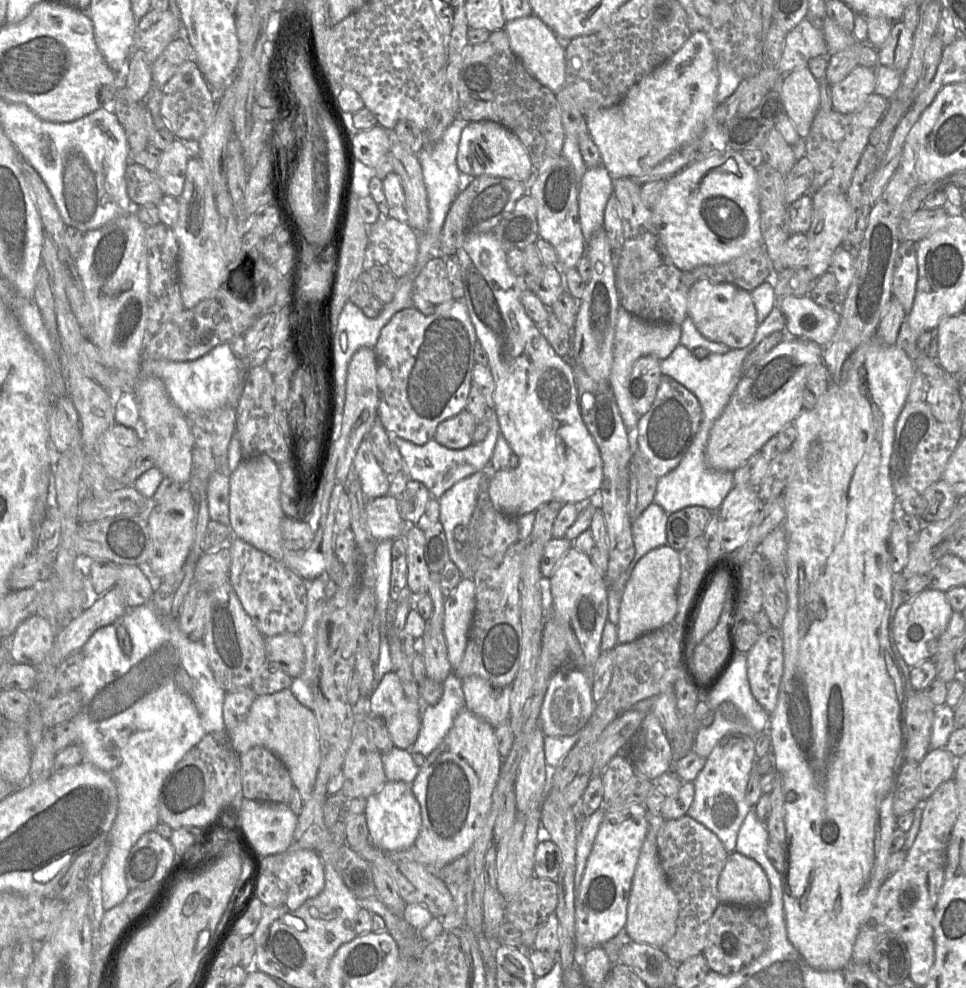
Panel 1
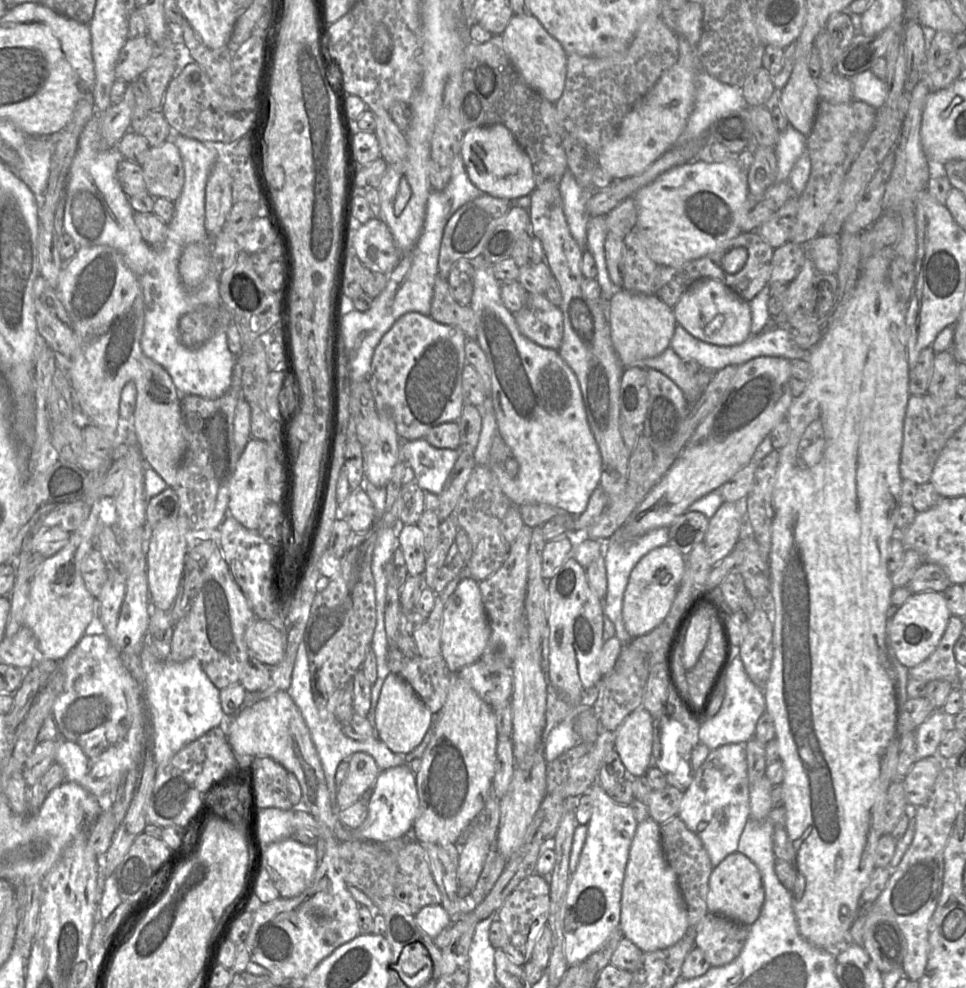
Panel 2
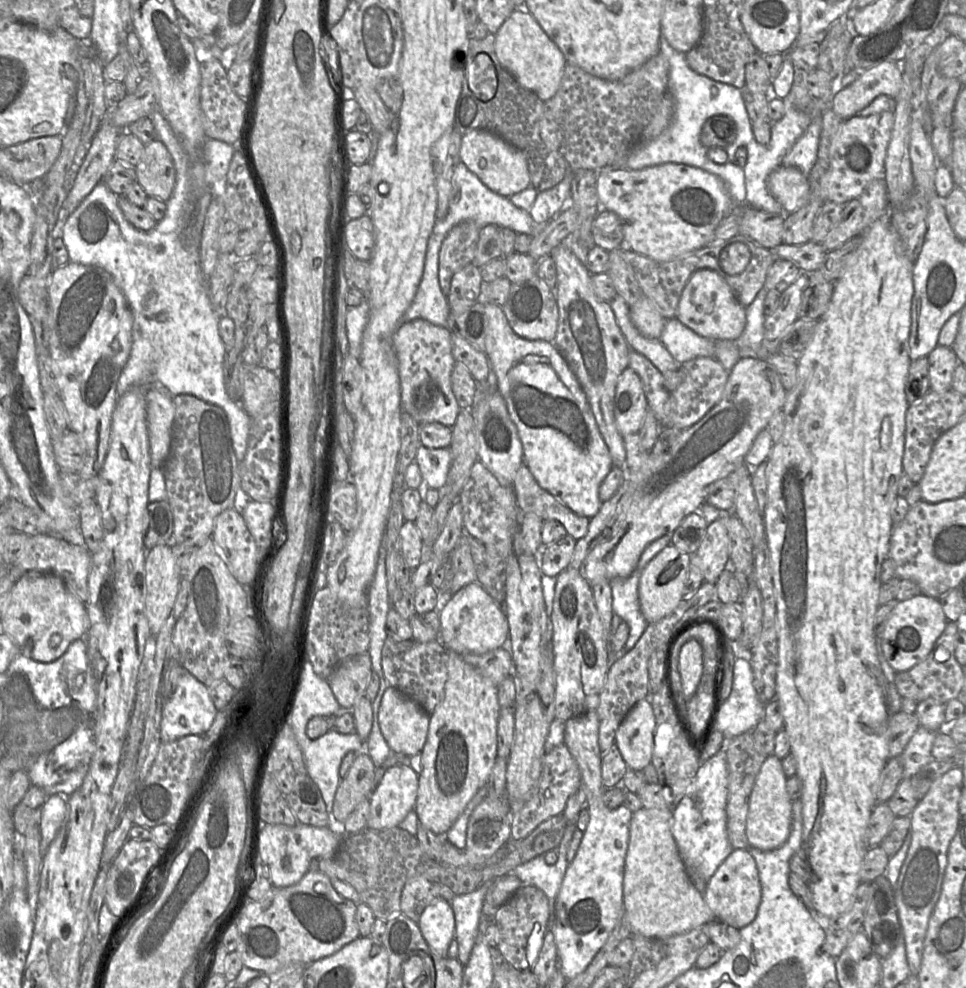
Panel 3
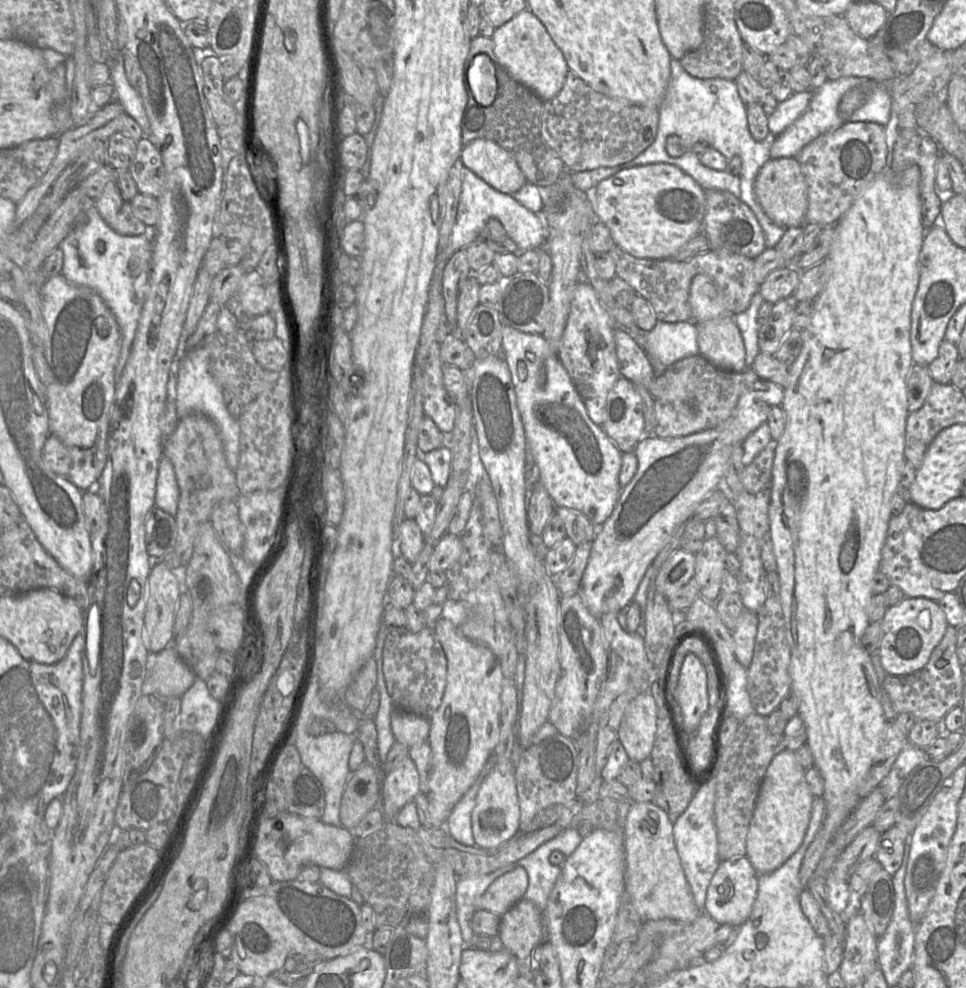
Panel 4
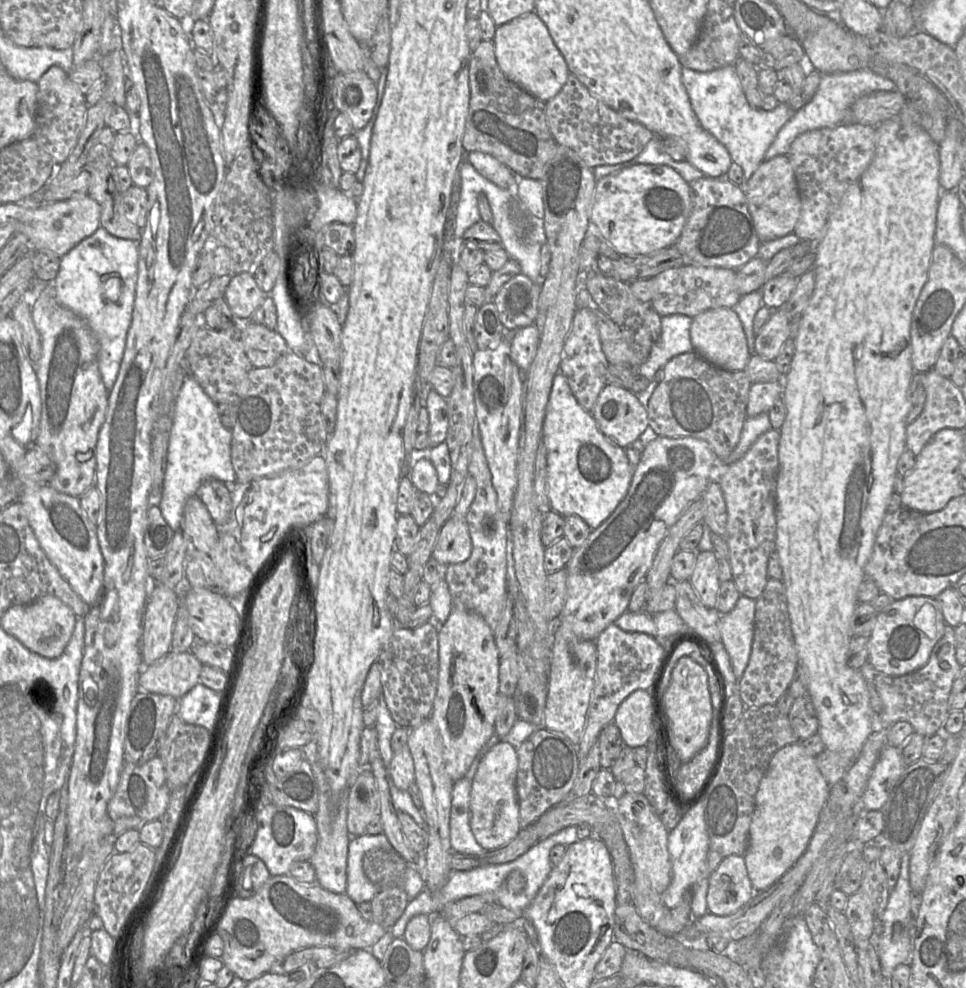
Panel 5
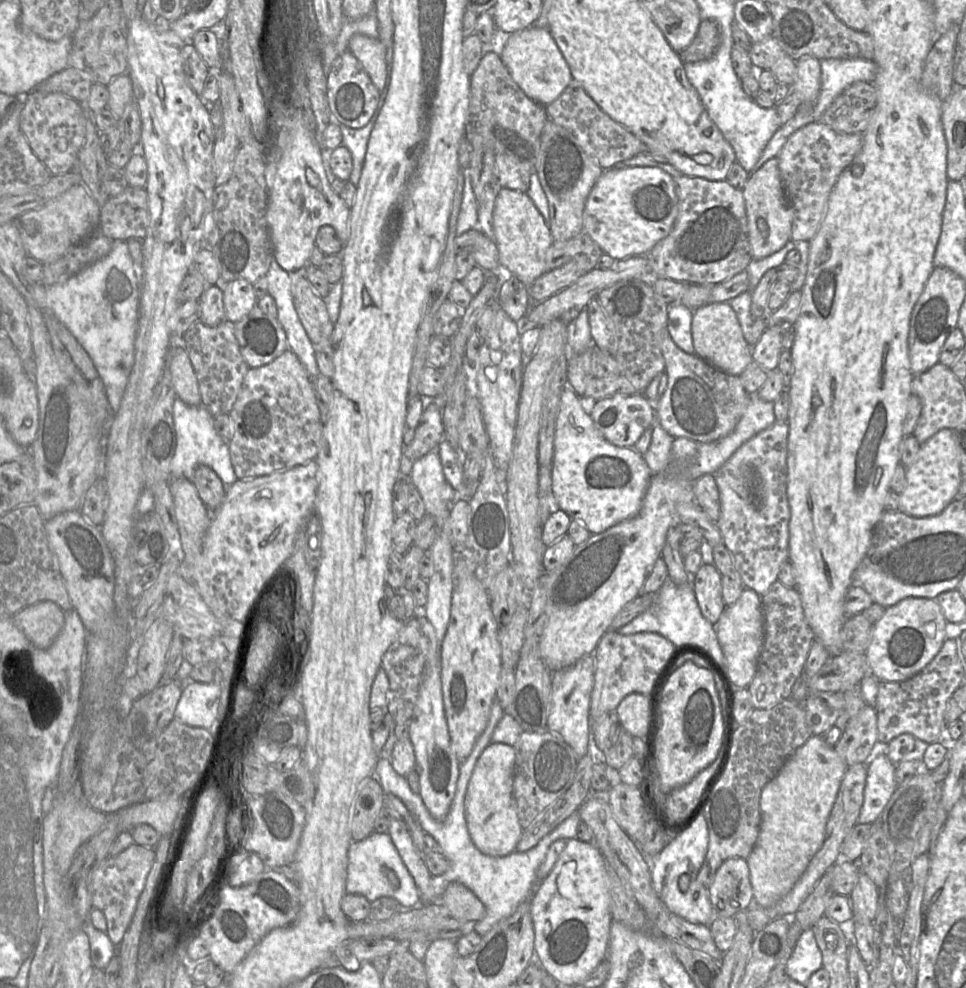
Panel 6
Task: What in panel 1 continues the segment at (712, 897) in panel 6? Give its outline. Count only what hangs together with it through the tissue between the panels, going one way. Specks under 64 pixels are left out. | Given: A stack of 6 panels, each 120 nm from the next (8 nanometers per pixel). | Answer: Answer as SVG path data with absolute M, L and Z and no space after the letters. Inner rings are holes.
M735 851L727 857L717 888L720 903L766 906L770 901L770 883L763 868L755 860Z

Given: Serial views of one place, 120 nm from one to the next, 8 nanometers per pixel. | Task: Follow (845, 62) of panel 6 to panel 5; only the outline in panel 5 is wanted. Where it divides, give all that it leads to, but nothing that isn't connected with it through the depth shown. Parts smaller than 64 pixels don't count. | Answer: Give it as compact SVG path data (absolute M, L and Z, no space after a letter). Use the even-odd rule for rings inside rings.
M857 69L849 72L822 74L818 89L813 98L780 129L774 141L765 153L764 160L778 155L787 155L792 142L802 133L820 128L834 128L838 125L852 124L851 106L862 95L876 91L895 90L896 84L869 69Z

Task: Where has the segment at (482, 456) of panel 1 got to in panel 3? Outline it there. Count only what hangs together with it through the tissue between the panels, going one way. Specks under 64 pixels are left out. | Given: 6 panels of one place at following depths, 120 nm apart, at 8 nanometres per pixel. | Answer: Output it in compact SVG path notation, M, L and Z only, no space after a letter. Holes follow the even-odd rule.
M421 445L415 462L419 466L424 488L441 489L447 482L451 461L450 447L433 449Z

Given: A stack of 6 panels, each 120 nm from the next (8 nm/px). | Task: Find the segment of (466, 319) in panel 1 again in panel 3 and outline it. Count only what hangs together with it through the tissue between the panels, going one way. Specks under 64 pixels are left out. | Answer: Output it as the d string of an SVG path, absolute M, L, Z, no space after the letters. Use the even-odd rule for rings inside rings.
M415 319L403 323L396 330L392 337L392 344L398 361L402 411L410 414L419 424L438 422L452 428L461 409L451 386L451 373L456 364L452 355L451 330L424 319Z

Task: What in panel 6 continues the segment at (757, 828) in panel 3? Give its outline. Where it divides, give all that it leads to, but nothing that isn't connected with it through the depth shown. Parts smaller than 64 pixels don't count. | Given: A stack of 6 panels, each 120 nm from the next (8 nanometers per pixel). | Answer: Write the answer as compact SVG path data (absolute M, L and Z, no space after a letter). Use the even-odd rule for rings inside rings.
M812 735L805 744L795 750L777 775L762 789L759 835L746 860L754 904L767 908L786 896L800 879L813 856L822 847L826 824L847 768L848 766L834 747L829 747L822 736Z

